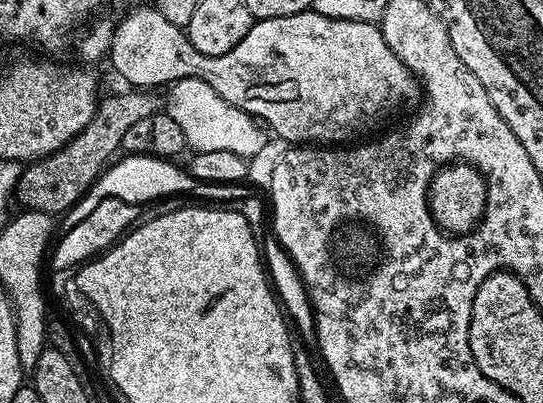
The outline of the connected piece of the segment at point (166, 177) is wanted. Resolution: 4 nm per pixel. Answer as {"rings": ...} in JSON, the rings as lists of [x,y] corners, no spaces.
{"rings":[[[127,154],[120,157],[102,173],[100,179],[88,189],[85,195],[70,207],[68,212],[62,215],[59,222],[60,231],[65,233],[77,226],[96,209],[99,202],[105,199],[117,198],[126,203],[145,206],[147,202],[157,198],[187,192],[194,186],[196,187],[197,181],[193,175],[186,169],[183,169],[183,171],[174,164],[176,164],[174,161],[164,157],[139,156],[136,154]]]}

